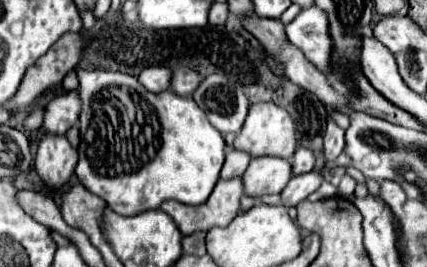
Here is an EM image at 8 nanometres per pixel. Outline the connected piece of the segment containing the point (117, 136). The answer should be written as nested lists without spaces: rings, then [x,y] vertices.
[[[76,71],[80,79],[80,161],[76,165],[76,177],[94,195],[102,197],[114,211],[116,207],[128,209],[122,215],[138,215],[150,209],[158,209],[164,201],[174,199],[186,205],[202,205],[224,165],[224,137],[210,125],[202,109],[192,97],[180,97],[172,91],[150,93],[128,73],[114,71]]]

